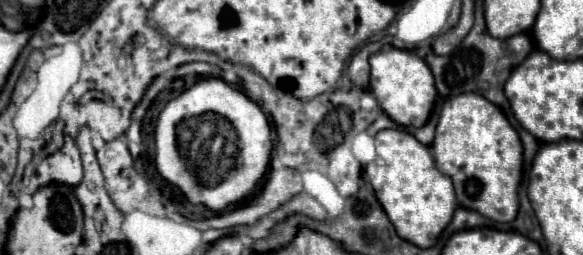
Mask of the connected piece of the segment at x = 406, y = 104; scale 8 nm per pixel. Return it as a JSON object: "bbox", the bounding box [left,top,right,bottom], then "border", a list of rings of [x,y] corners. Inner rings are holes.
{"bbox":[370,48,436,128],"border":[[[386,48],[370,56],[370,88],[376,96],[380,108],[402,126],[414,126],[420,128],[426,124],[430,110],[436,100],[436,86],[434,76],[428,68],[428,64],[418,58],[410,50],[398,50],[398,48]]]}

